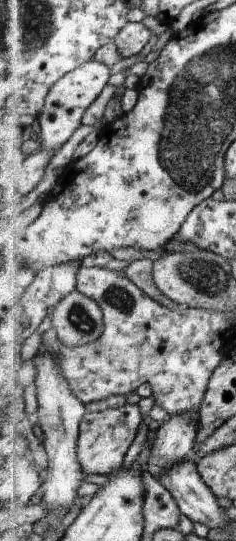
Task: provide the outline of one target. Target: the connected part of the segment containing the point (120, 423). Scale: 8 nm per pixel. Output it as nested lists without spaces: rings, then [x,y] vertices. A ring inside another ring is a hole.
[[[124,404],[101,412],[87,412],[81,420],[80,437],[77,442],[77,459],[87,475],[108,475],[123,467],[125,455],[135,441],[141,423],[141,413],[137,404]]]

